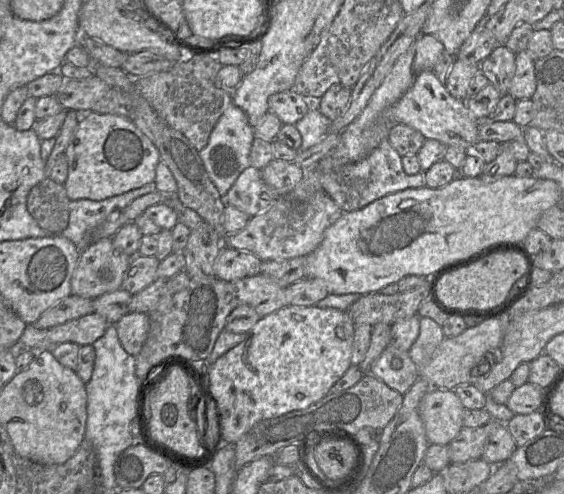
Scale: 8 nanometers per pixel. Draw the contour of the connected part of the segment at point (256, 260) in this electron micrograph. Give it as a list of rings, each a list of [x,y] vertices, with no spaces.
[[[222,245],[213,269],[217,278],[234,281],[259,274],[261,263],[261,259],[249,251]]]

